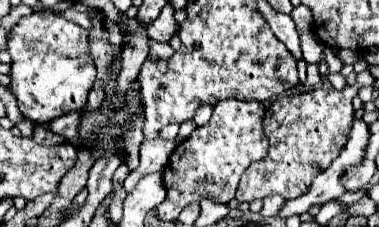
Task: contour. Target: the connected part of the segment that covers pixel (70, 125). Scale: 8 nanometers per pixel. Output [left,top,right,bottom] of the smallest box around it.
[48,111,82,141]

